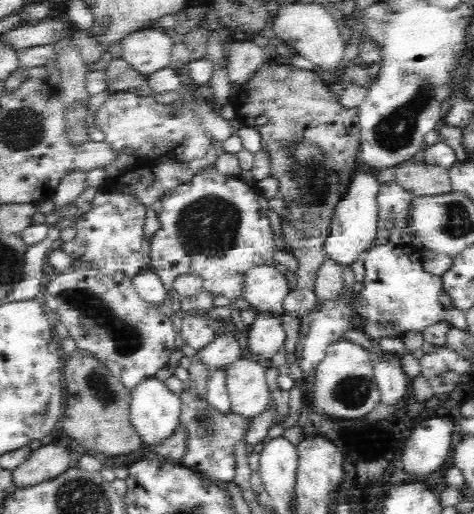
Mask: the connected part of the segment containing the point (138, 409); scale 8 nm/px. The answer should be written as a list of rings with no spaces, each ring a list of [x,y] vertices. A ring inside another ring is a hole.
[[[151,377],[140,382],[137,389],[132,390],[130,402],[130,422],[137,435],[142,438],[142,446],[151,452],[160,448],[181,425],[181,399],[157,377]]]

